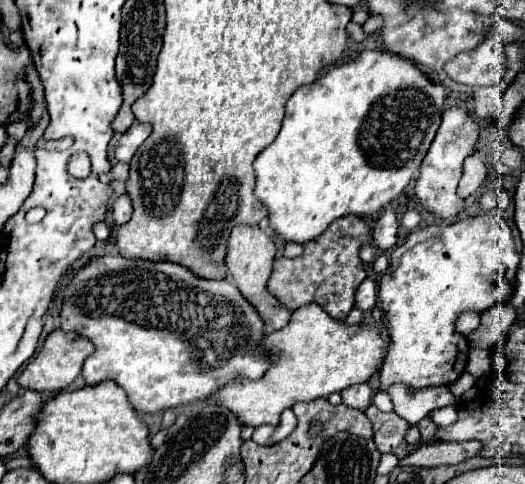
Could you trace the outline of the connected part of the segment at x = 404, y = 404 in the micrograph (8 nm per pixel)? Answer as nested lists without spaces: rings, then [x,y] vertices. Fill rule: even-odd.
[[[392,385],[388,391],[394,413],[408,421],[408,425],[418,425],[436,407],[446,407],[454,403],[448,387],[426,387],[420,391],[410,391],[404,385]]]

